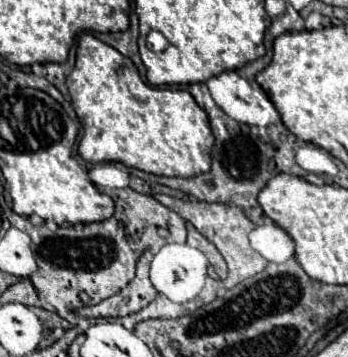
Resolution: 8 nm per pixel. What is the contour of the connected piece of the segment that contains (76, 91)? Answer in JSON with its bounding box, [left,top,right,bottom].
[67,34,213,178]

